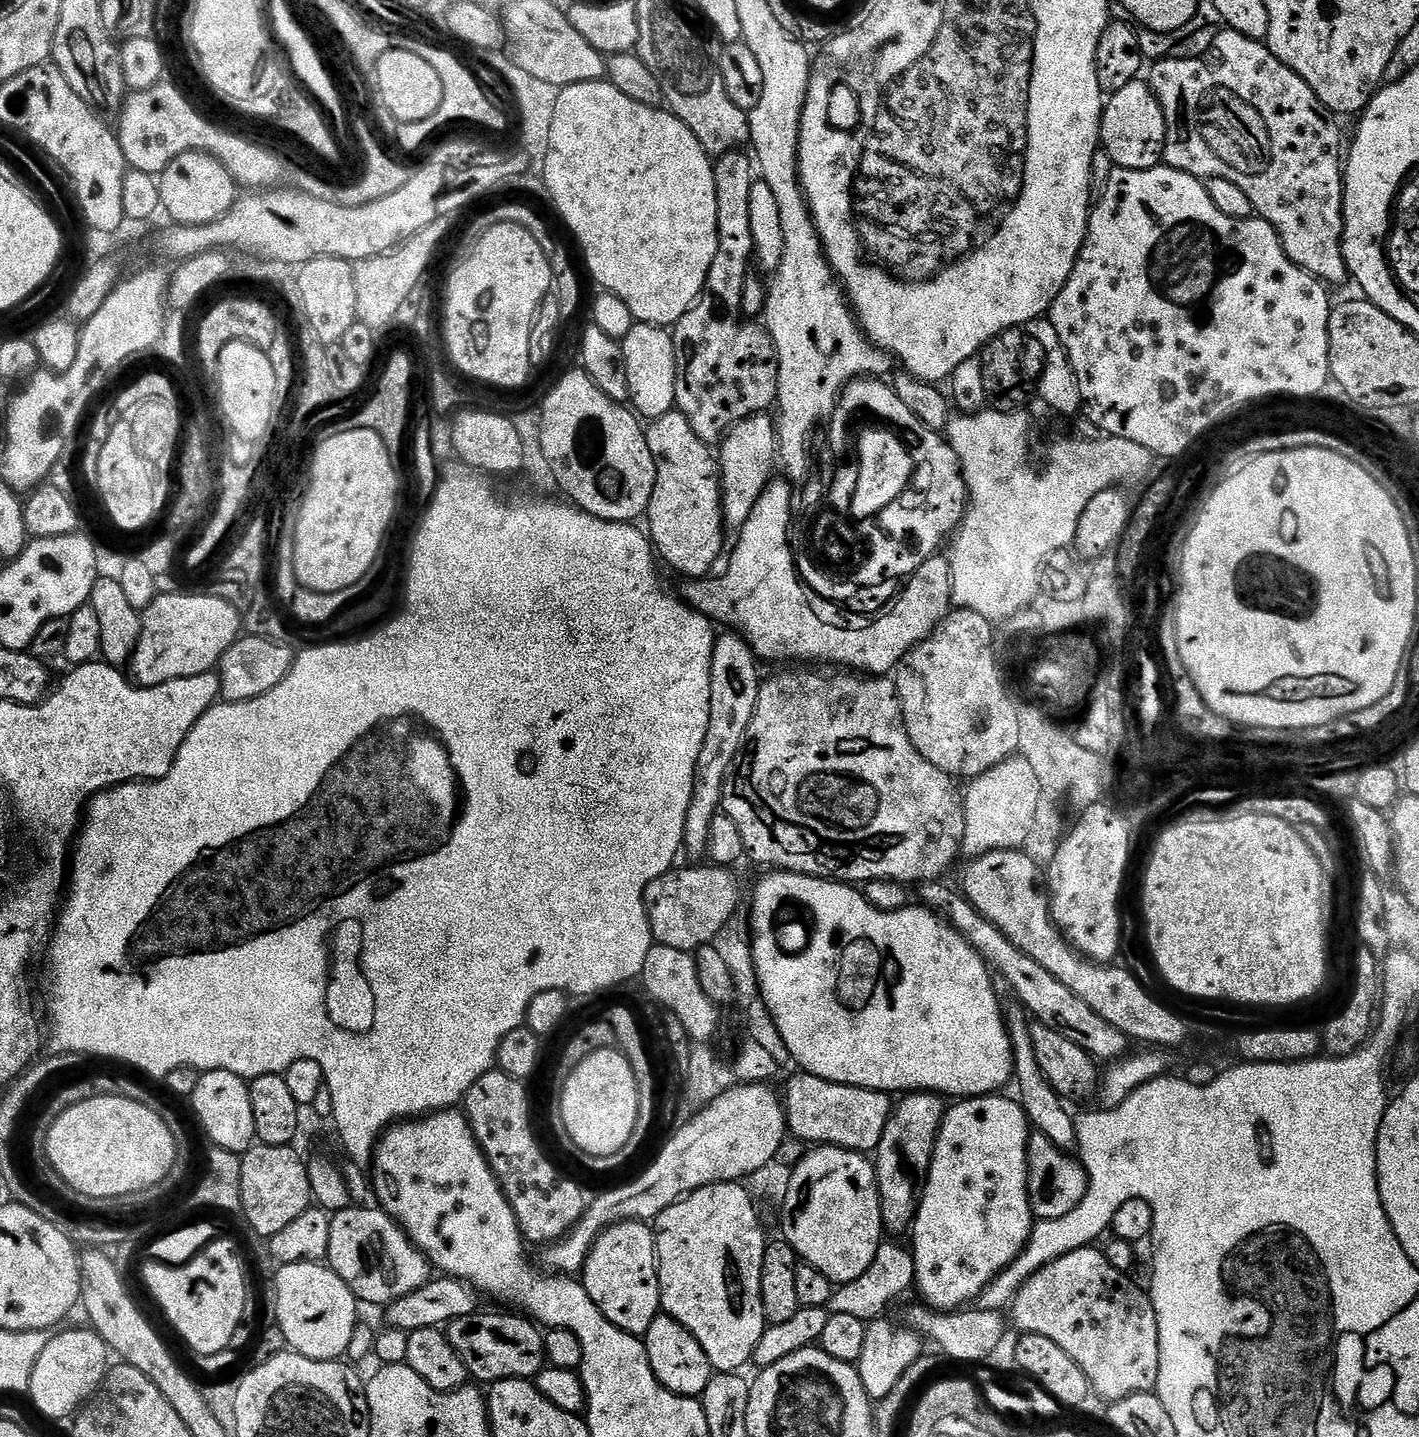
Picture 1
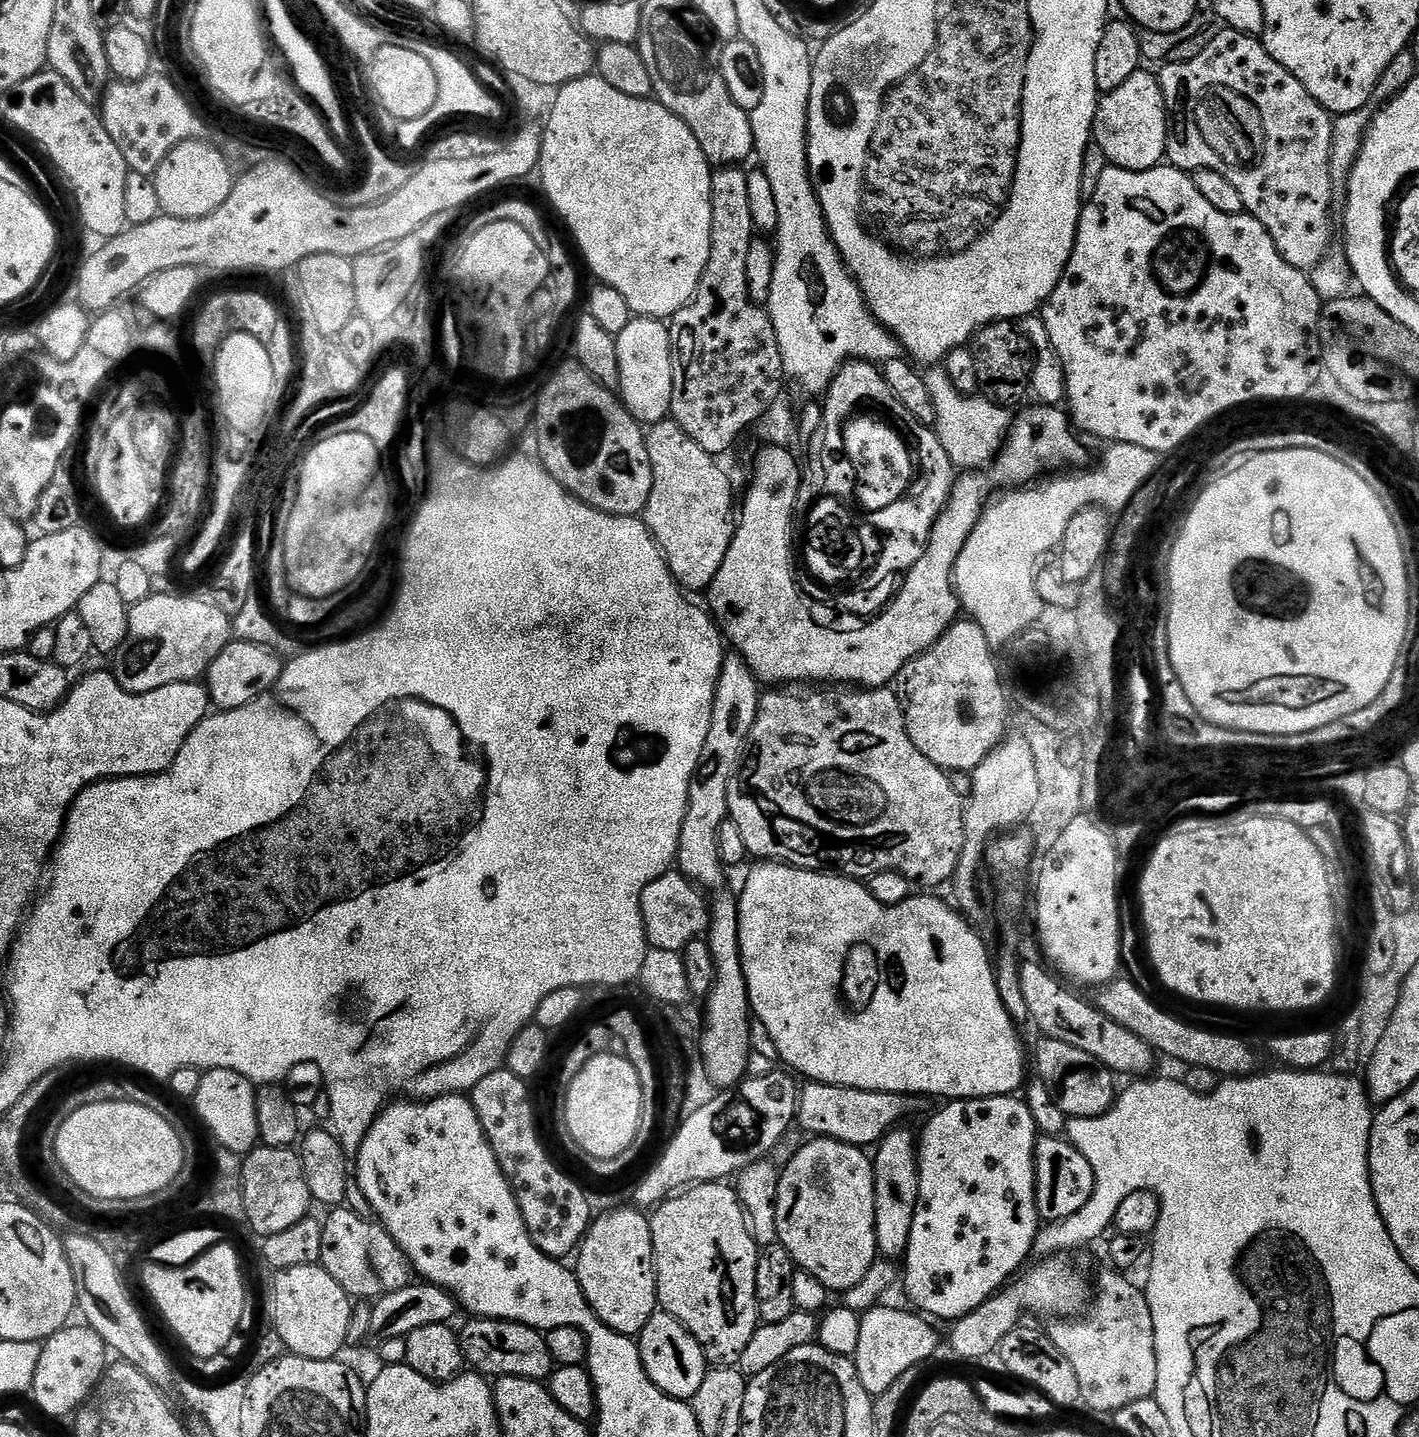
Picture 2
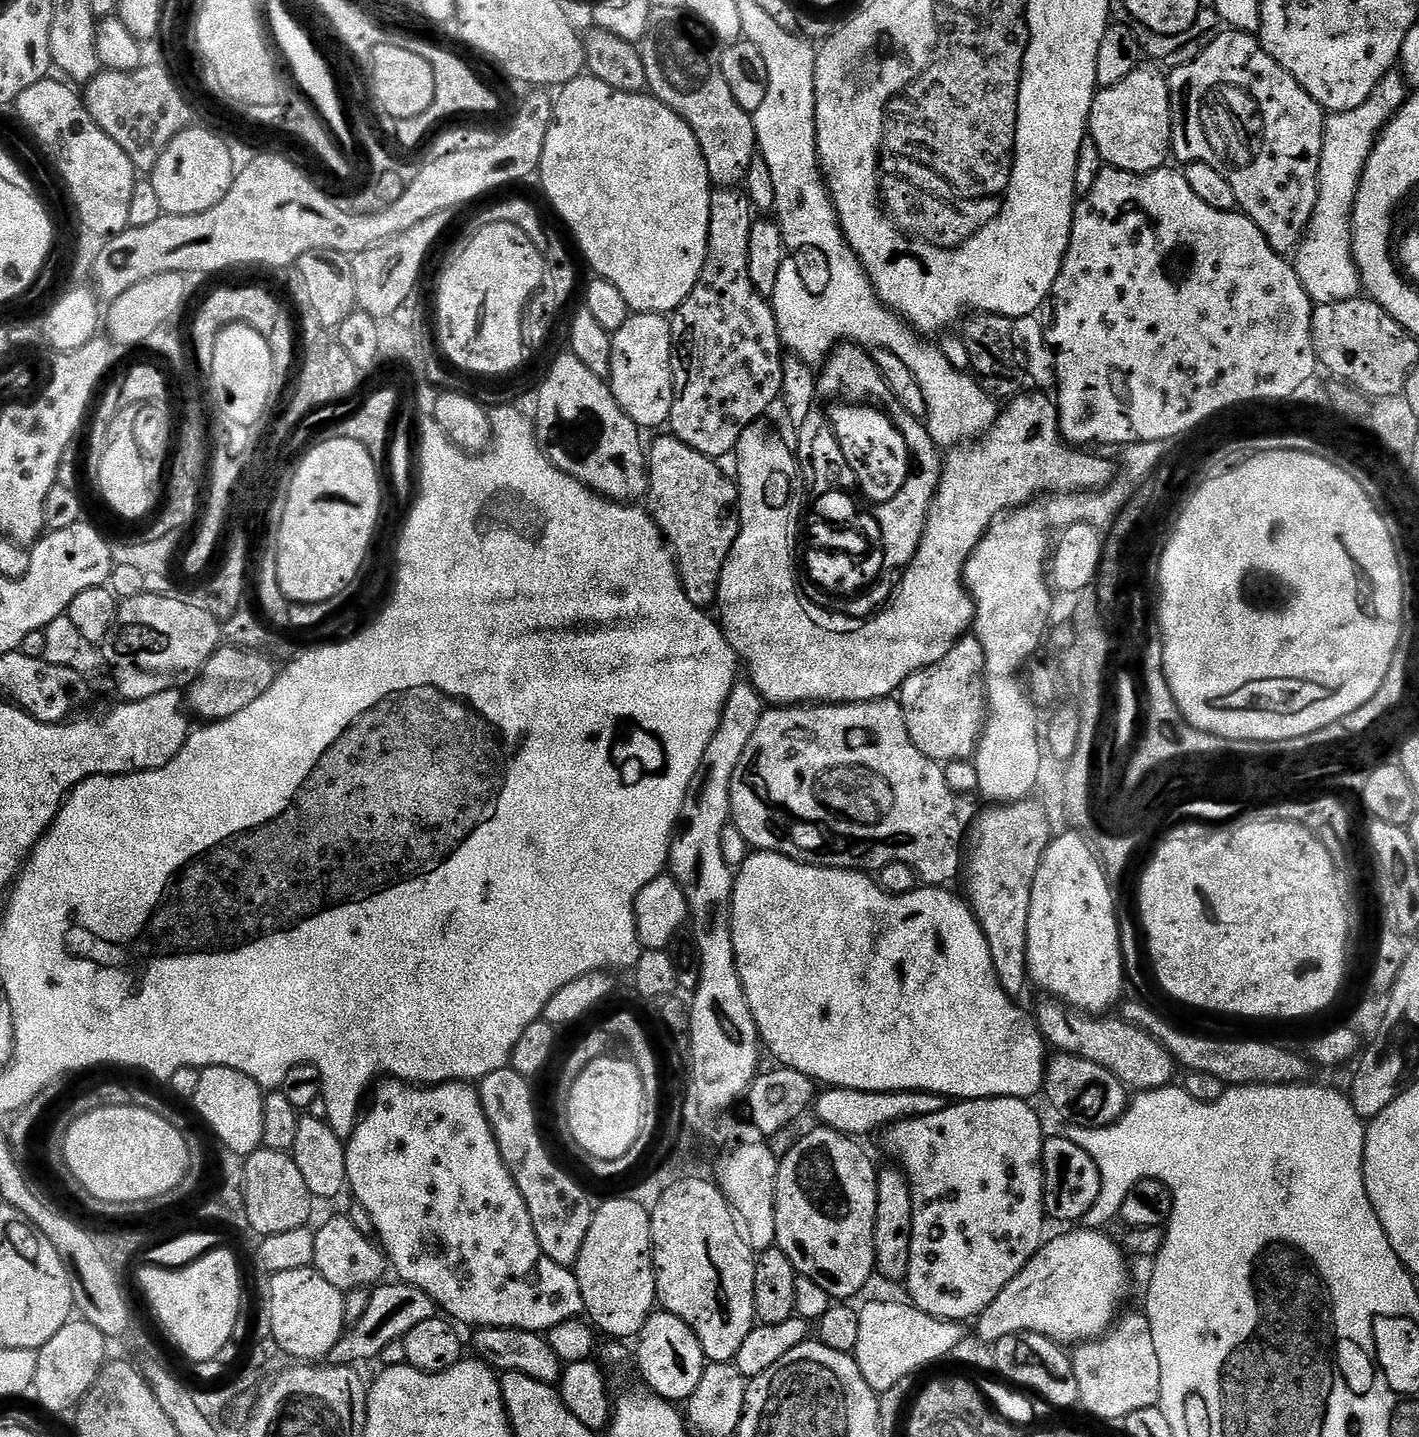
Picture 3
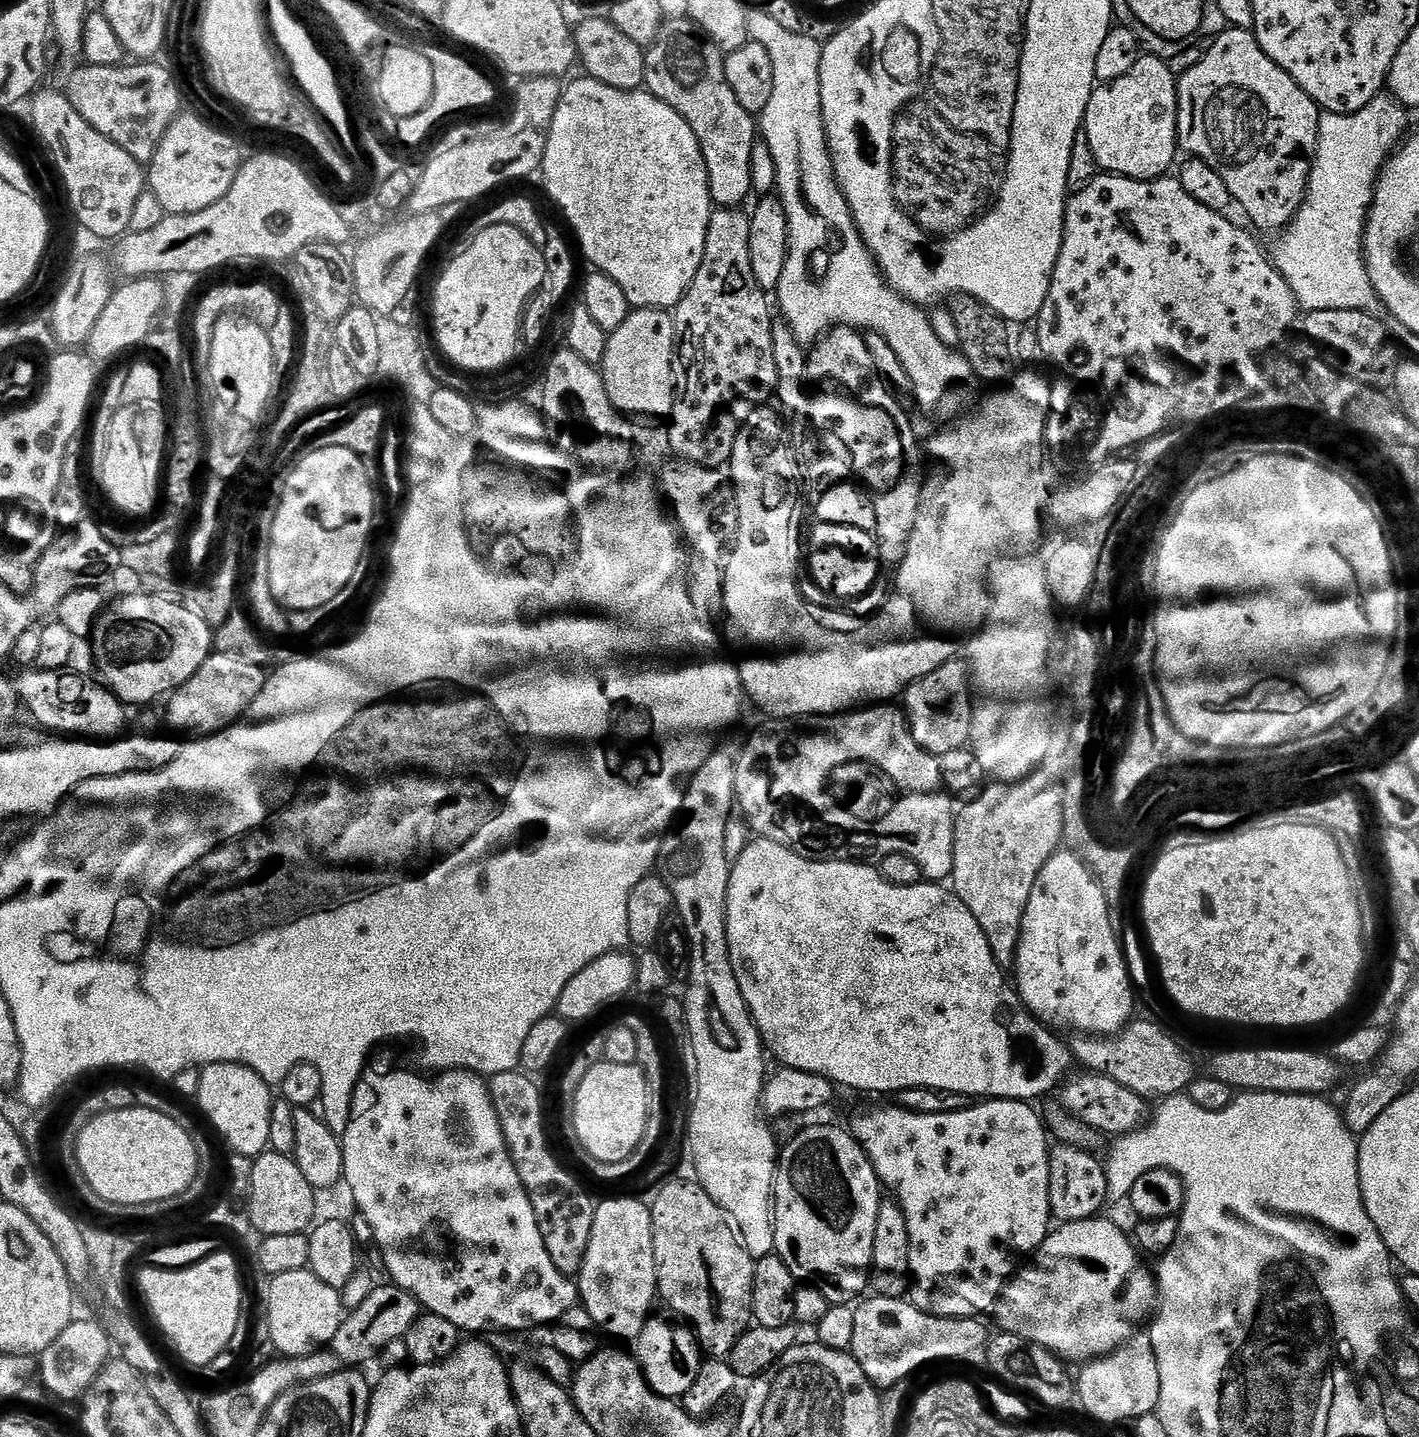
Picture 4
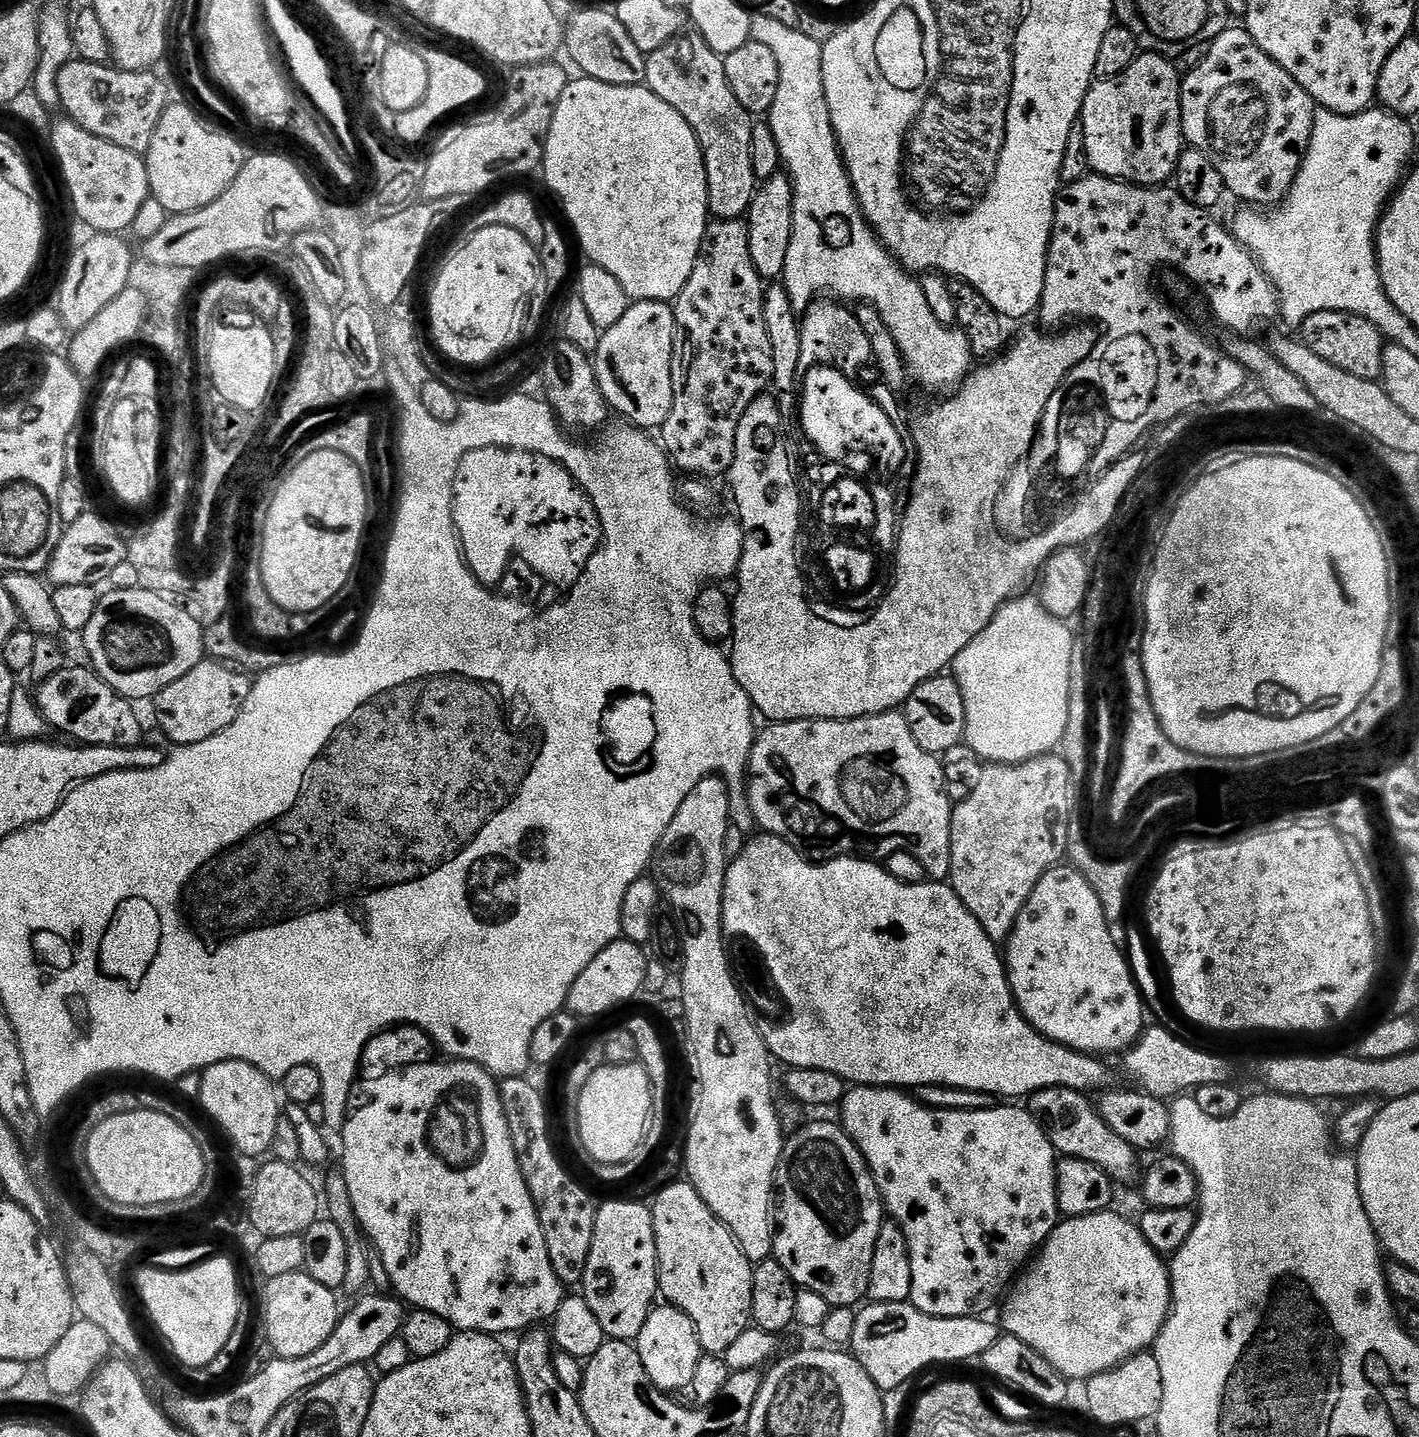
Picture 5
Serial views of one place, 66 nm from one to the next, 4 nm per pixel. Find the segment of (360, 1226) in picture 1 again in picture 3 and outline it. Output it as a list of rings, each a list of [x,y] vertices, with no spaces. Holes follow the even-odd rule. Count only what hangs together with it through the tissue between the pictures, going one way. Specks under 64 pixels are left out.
[[[340,1214],[315,1229],[314,1267],[330,1286],[348,1293],[353,1288],[376,1286],[385,1279],[384,1271],[389,1271],[388,1257],[384,1255],[375,1239],[366,1237],[354,1226],[347,1215]]]

